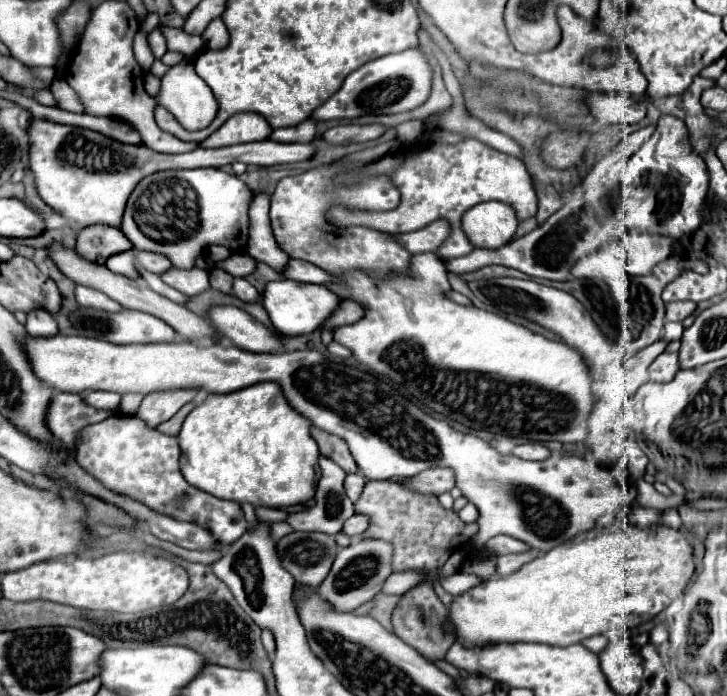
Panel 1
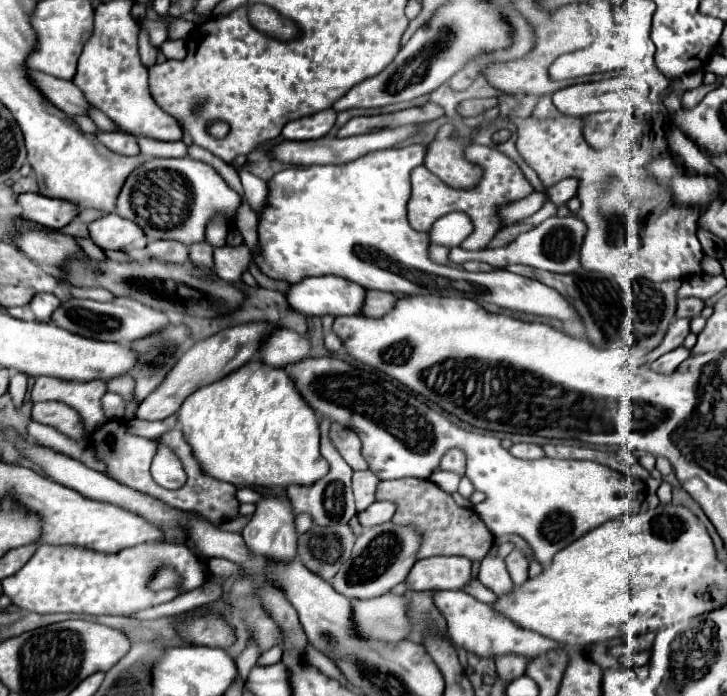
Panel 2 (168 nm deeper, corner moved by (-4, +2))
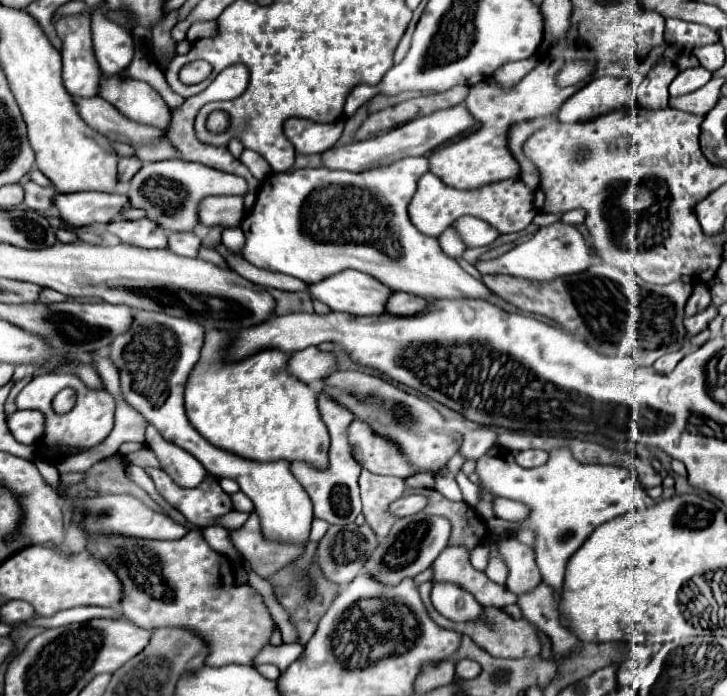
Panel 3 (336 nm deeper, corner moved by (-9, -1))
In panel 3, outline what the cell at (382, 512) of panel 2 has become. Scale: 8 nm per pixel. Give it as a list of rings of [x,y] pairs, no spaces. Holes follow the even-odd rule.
[[[405,495],[389,505],[389,513],[393,513],[395,517],[409,517],[409,515],[419,513],[425,503],[427,501],[423,501],[423,497],[419,495]]]

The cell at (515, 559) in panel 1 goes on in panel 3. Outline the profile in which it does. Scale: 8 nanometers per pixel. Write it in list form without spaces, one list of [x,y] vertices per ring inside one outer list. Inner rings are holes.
[[[503,535],[501,555],[509,567],[507,589],[513,591],[515,595],[531,591],[541,581],[541,573],[535,563],[533,549],[519,543],[515,535]]]

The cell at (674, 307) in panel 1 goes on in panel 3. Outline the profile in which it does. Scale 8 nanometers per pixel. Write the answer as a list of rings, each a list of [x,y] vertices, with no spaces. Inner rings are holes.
[[[695,285],[687,305],[685,305],[685,315],[695,315],[705,311],[711,305],[711,295],[709,295],[709,287],[707,285]]]

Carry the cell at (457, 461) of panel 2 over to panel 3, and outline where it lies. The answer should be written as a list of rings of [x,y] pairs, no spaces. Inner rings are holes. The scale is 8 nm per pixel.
[[[479,427],[479,429],[471,431],[469,435],[465,435],[459,453],[461,453],[467,461],[477,461],[483,453],[487,453],[487,449],[489,449],[495,441],[497,441],[497,433],[495,433],[491,427]]]

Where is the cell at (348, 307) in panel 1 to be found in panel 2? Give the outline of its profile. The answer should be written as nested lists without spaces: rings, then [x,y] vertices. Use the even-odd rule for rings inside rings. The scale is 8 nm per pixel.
[[[368,290],[366,294],[366,302],[364,302],[364,308],[362,308],[362,314],[364,316],[372,316],[372,318],[378,318],[378,316],[384,316],[388,314],[394,304],[396,304],[396,296],[390,294],[390,292],[378,292],[378,290]]]

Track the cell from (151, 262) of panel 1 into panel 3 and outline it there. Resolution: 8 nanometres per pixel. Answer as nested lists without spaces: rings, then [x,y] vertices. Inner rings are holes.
[[[171,233],[167,249],[181,257],[197,257],[201,239],[195,233]]]

